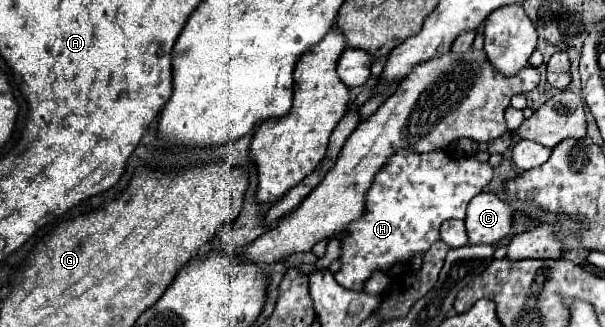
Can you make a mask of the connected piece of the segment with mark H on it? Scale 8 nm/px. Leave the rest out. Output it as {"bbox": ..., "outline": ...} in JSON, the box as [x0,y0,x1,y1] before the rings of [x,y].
{"bbox":[334,148,494,290],"outline":[[[408,148],[396,150],[388,158],[386,166],[374,176],[374,182],[366,194],[364,214],[342,230],[346,232],[346,236],[340,240],[340,270],[334,274],[336,282],[344,288],[362,290],[374,272],[380,270],[388,274],[394,264],[406,262],[416,254],[426,254],[428,248],[440,240],[442,222],[452,218],[462,220],[466,216],[468,202],[486,188],[486,184],[492,180],[492,174],[494,172],[488,162],[480,162],[474,156],[454,158],[452,152],[446,148],[438,148],[424,154],[418,154]]]}

